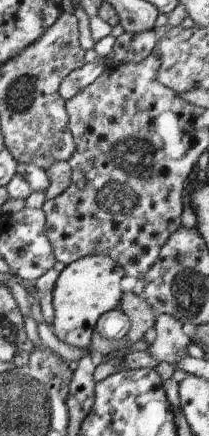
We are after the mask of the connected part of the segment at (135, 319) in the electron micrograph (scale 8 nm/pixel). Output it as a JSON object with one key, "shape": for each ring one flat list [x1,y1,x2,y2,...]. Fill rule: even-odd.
{"shape":[[125,292,118,307,130,319,131,327,127,335,131,343,142,340,144,334,155,326,156,315,141,295]]}

